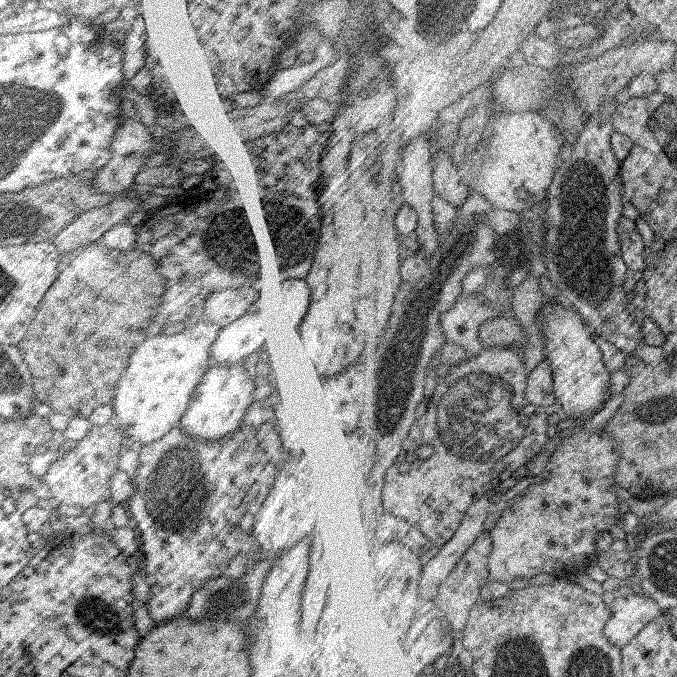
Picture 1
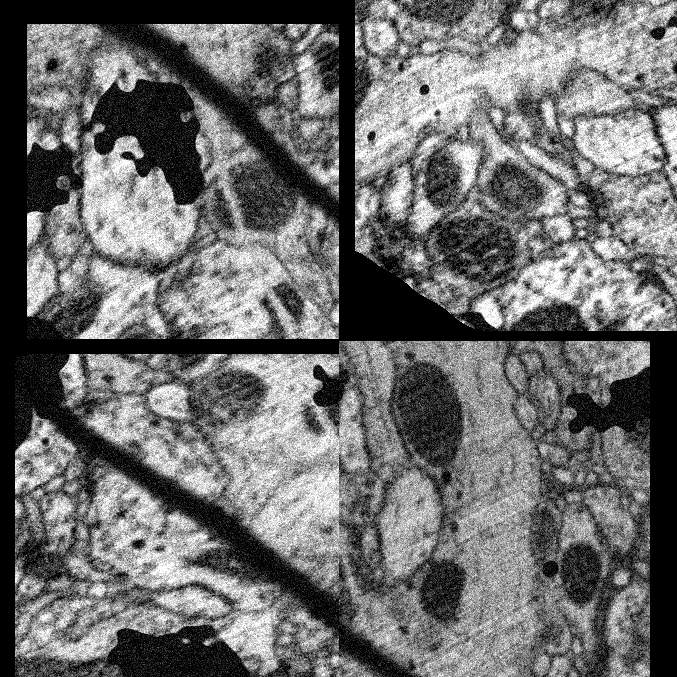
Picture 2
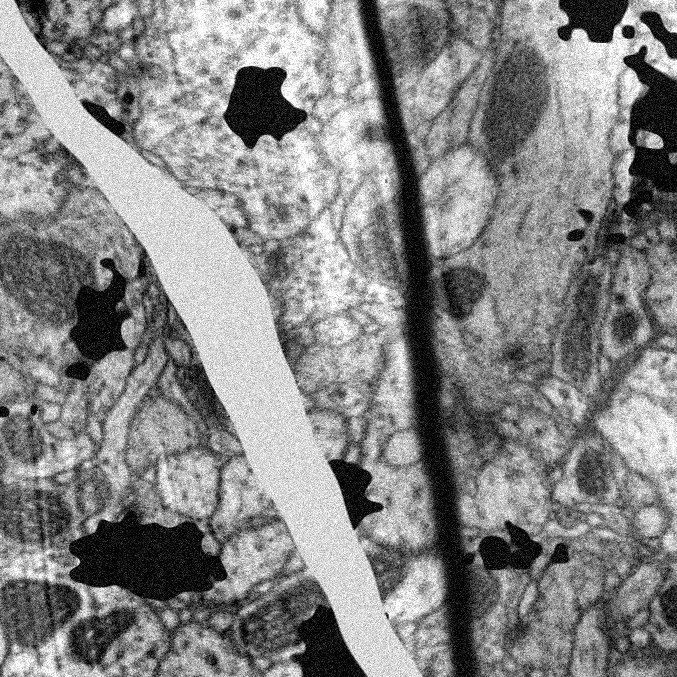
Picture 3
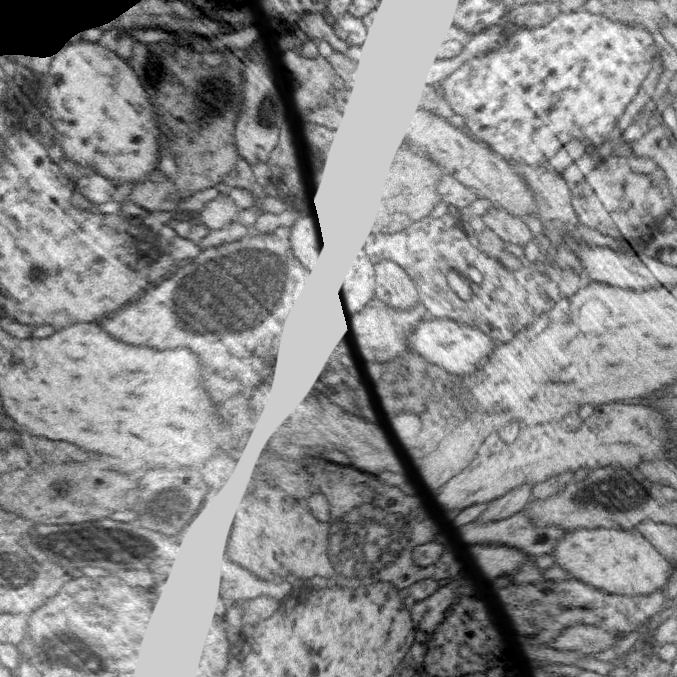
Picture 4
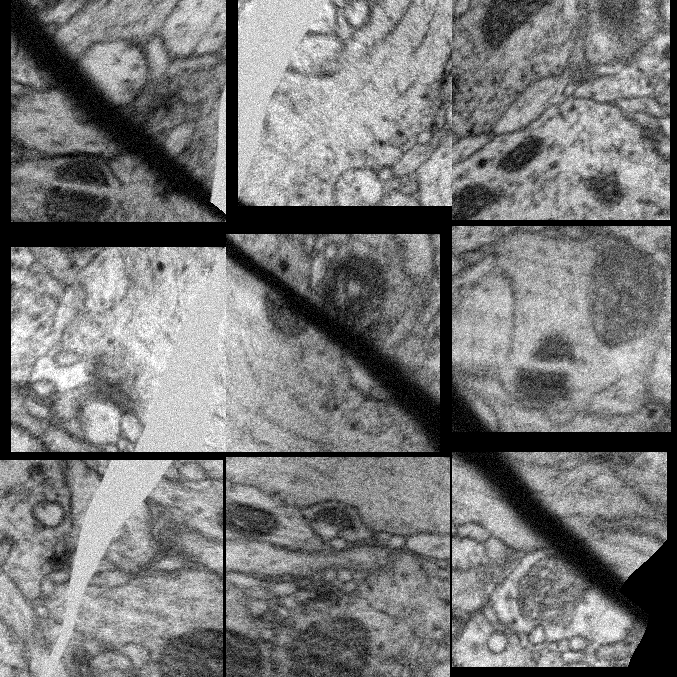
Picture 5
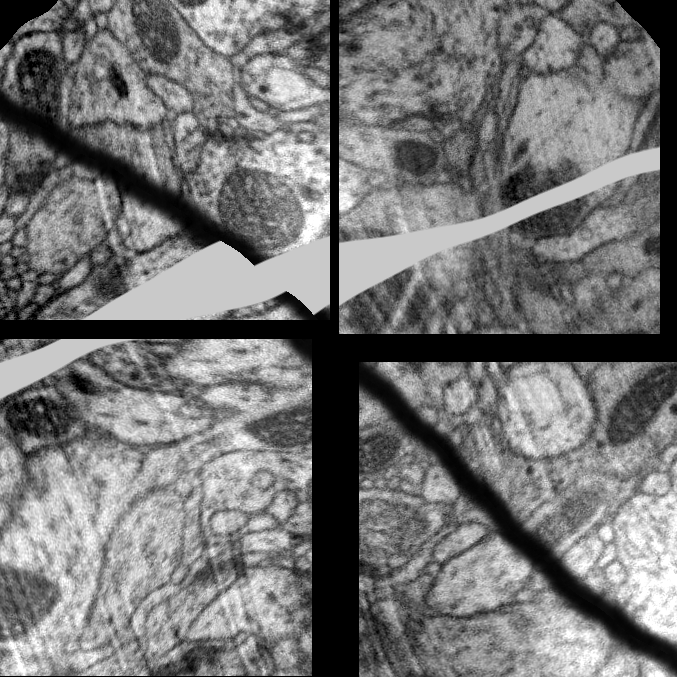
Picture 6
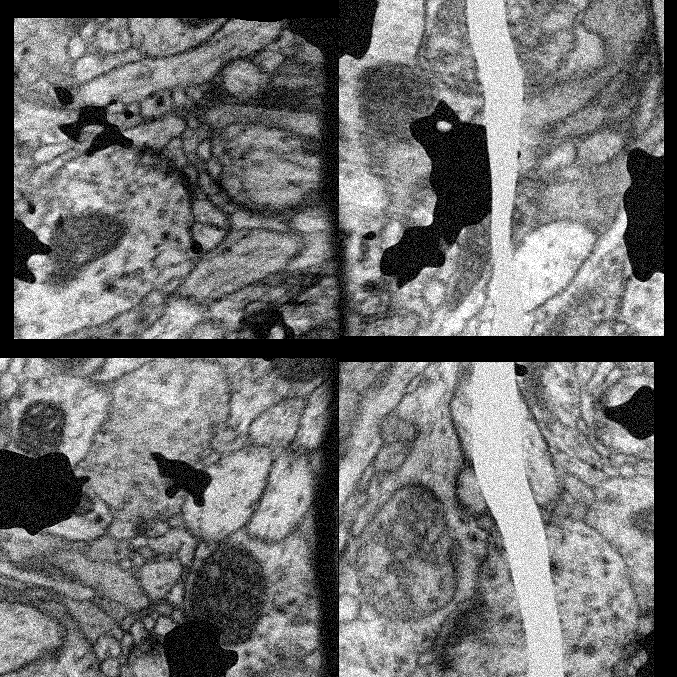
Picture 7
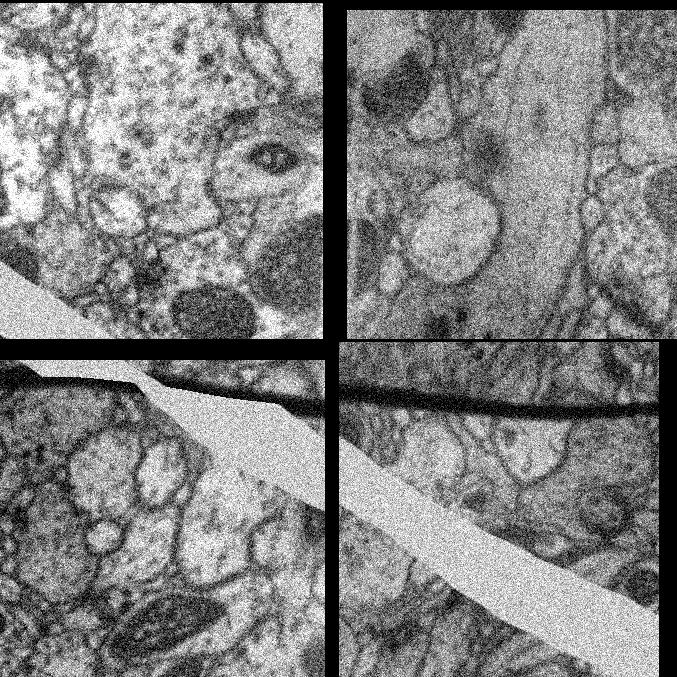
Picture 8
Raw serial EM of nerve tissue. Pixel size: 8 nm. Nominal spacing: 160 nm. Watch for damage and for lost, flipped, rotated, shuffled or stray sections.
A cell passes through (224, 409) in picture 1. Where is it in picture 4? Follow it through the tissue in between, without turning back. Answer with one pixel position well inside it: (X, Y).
(375, 333)

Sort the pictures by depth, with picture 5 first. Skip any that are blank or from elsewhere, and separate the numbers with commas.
5, 2, 3, 8, 6, 1, 7, 4

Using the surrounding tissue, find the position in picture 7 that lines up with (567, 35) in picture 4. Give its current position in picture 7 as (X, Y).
(71, 225)

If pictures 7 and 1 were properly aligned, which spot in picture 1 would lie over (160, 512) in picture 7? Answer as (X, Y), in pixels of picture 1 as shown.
(100, 397)

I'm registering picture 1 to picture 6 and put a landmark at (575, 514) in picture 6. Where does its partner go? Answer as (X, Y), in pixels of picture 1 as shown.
(595, 224)

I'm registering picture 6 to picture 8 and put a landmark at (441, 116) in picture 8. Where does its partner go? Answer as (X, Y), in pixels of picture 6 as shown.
(548, 264)

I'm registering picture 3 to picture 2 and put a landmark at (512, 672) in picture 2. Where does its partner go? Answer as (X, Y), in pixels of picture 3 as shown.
(519, 383)

